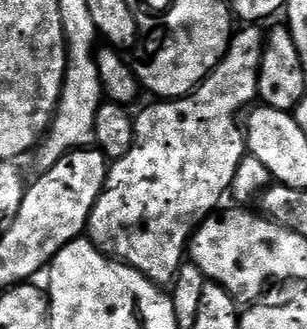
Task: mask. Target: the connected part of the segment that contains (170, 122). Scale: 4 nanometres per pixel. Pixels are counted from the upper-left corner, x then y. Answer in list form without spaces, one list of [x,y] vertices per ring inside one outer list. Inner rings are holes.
[[[248,23],[243,27],[237,28],[232,34],[232,41],[228,45],[224,57],[216,64],[214,71],[203,81],[197,89],[193,89],[187,97],[178,97],[175,99],[160,99],[149,109],[144,109],[134,117],[134,143],[132,149],[126,151],[126,155],[115,158],[111,162],[108,178],[104,184],[104,190],[98,195],[98,199],[92,208],[92,214],[88,220],[87,236],[92,240],[100,250],[107,253],[108,256],[116,258],[117,261],[124,262],[125,265],[134,267],[142,275],[146,275],[146,279],[150,279],[155,285],[161,287],[171,286],[176,279],[176,273],[180,270],[181,265],[186,261],[186,250],[188,242],[192,240],[192,234],[196,231],[196,226],[205,221],[206,218],[212,216],[221,208],[220,200],[231,190],[232,180],[234,179],[234,171],[238,171],[238,163],[242,163],[242,159],[246,155],[246,133],[242,128],[242,121],[236,116],[240,112],[243,114],[258,97],[258,71],[262,63],[262,55],[264,54],[265,30],[259,24]]]

